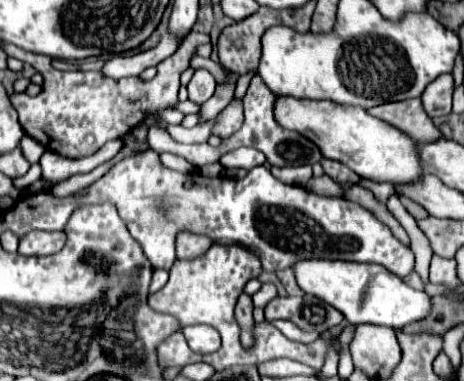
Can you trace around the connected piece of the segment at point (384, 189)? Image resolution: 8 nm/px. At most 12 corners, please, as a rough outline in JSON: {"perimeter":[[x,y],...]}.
{"perimeter":[[361,180],[363,188],[369,188],[375,198],[387,204],[389,196],[395,194],[391,184],[375,184]]}

